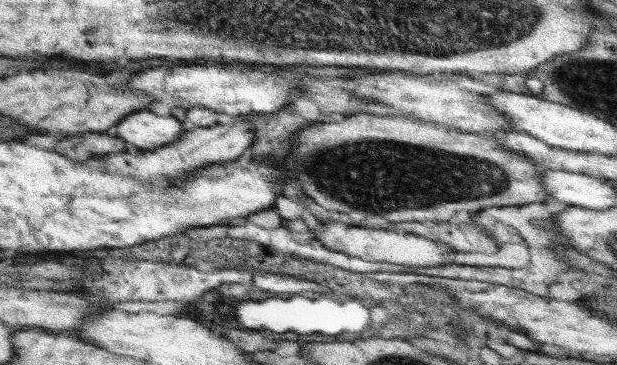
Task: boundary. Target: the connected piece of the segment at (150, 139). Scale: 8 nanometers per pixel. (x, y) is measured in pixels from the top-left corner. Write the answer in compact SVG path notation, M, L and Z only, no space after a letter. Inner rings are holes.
M150 109L129 114L115 126L118 137L143 150L170 145L186 130L176 117L156 115Z

